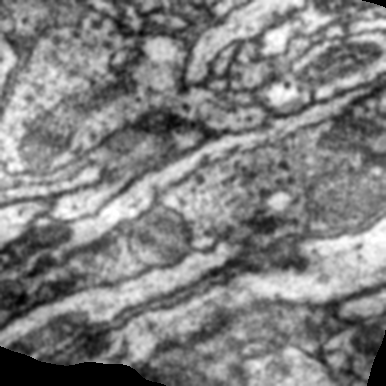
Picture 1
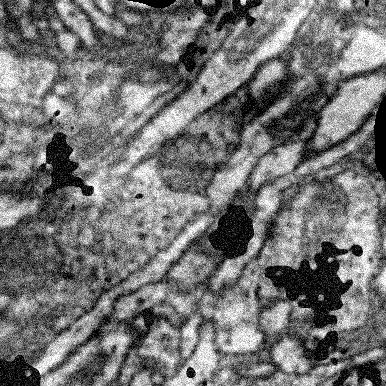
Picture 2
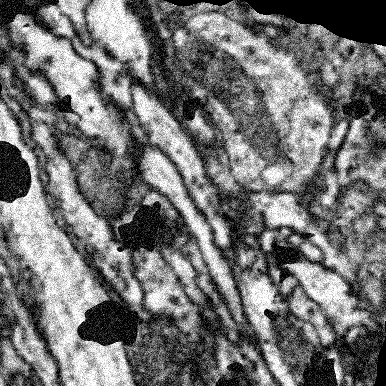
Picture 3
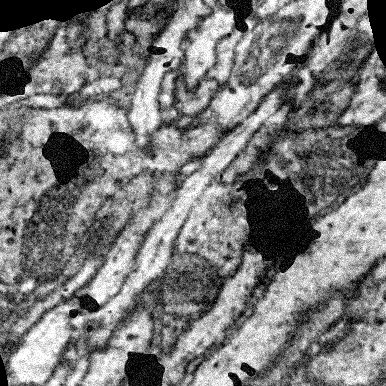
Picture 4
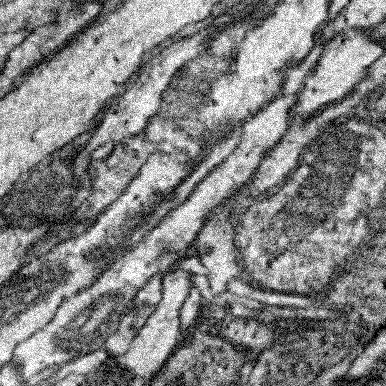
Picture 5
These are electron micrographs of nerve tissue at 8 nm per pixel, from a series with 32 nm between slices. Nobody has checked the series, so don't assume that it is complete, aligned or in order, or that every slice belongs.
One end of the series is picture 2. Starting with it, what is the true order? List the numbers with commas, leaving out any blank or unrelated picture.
2, 1, 4, 3, 5

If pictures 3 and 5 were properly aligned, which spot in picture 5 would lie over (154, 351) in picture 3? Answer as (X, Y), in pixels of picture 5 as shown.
(50, 185)

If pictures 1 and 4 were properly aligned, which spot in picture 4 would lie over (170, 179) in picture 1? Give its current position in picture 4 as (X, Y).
(170, 228)

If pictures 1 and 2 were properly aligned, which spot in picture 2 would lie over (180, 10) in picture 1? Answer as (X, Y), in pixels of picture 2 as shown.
(242, 382)

